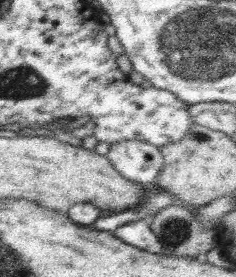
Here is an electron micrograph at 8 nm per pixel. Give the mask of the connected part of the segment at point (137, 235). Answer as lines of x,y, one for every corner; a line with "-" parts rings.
149,219
132,221
132,223
120,225
121,227
112,233
122,239
122,241
128,243
128,245
132,245
138,249
155,254
173,255
172,250
164,248
162,242
154,235
149,225
146,225
148,221

